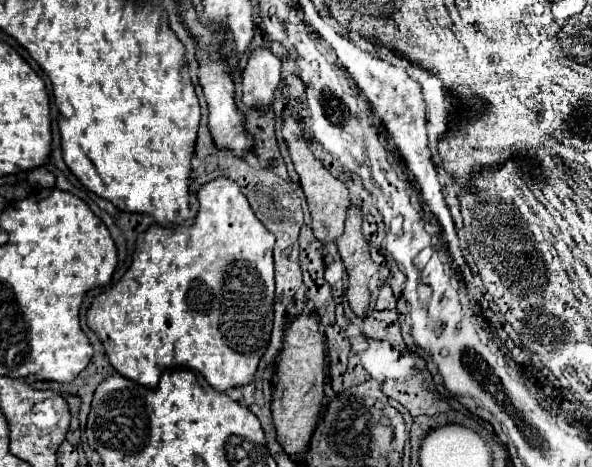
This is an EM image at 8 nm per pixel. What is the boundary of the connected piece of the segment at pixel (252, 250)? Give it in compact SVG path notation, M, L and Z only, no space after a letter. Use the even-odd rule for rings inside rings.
M228 178L212 180L204 188L200 188L198 202L200 202L200 210L198 210L196 222L190 228L168 230L168 228L160 228L160 226L150 226L148 232L138 238L138 248L136 248L136 254L134 254L134 262L132 262L130 270L126 272L126 276L122 278L122 282L108 288L106 294L100 294L98 300L88 310L88 326L100 336L110 364L116 368L116 372L120 376L124 376L124 378L128 378L128 380L132 380L140 386L146 386L146 388L156 386L160 376L162 376L162 370L172 370L172 366L186 366L190 370L200 372L206 378L206 382L212 388L216 388L218 392L226 392L230 388L252 384L258 362L262 360L262 356L268 348L268 342L270 342L272 318L274 318L274 260L272 260L274 234L268 232L268 228L264 228L264 224L260 224L260 220L256 220L250 204L242 196L238 184L228 180Z

